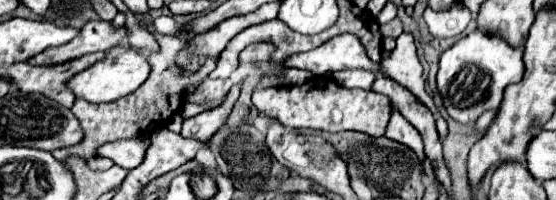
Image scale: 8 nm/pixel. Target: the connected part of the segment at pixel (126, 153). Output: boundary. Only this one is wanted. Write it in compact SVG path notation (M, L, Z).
M149 136L145 138L129 138L129 140L117 140L117 142L109 142L103 148L97 148L97 156L107 156L109 160L113 160L115 164L133 170L145 156L147 148L149 148Z

